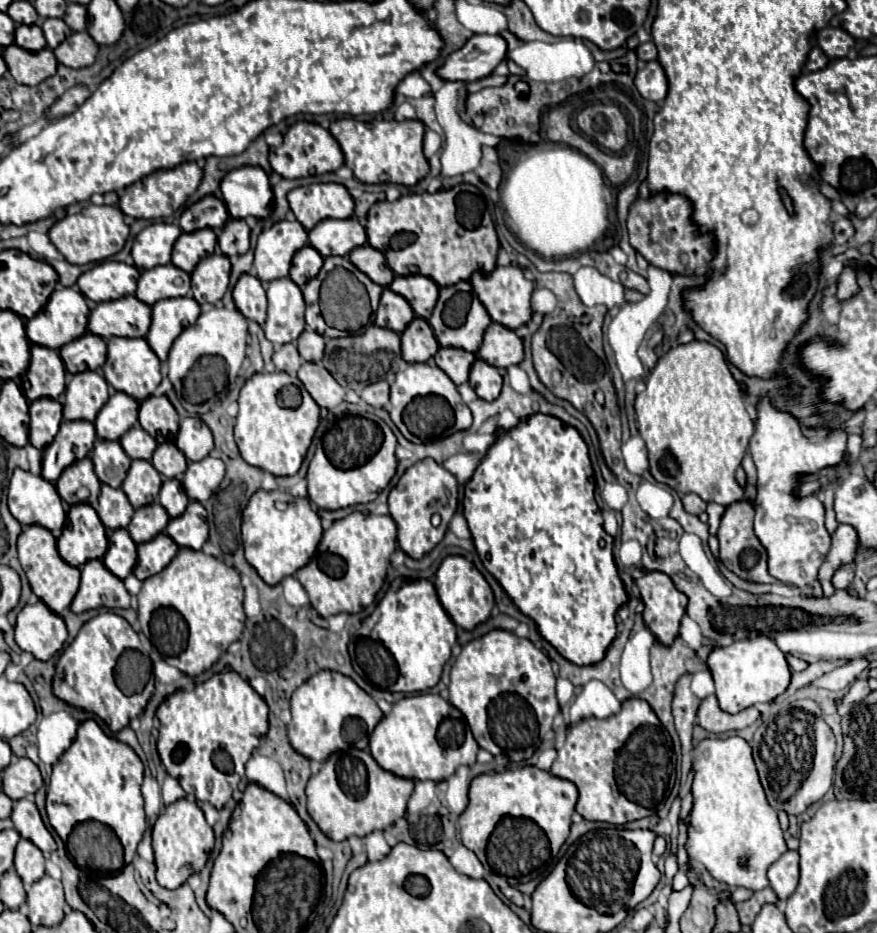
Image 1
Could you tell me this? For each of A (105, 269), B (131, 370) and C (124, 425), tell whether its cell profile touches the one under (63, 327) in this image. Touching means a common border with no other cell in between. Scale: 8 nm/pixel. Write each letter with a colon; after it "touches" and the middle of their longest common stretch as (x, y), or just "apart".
A: touches (82, 294)
B: apart
C: apart

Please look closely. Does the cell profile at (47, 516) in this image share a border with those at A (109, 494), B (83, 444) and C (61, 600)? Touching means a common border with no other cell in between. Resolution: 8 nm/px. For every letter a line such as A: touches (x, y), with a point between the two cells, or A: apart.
A: apart
B: touches (47, 480)
C: touches (41, 527)

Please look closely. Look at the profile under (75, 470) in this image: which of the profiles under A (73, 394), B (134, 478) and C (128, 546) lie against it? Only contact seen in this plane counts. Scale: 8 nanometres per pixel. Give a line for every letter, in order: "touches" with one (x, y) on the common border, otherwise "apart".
A: apart
B: apart
C: apart

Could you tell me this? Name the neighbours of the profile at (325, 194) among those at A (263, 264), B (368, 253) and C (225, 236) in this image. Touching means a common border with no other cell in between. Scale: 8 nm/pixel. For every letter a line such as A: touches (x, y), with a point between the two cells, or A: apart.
A: touches (302, 225)
B: apart
C: apart

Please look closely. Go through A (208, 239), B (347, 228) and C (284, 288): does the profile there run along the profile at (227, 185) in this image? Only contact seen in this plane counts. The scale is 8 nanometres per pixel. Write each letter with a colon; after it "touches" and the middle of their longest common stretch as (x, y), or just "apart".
A: apart
B: apart
C: apart

